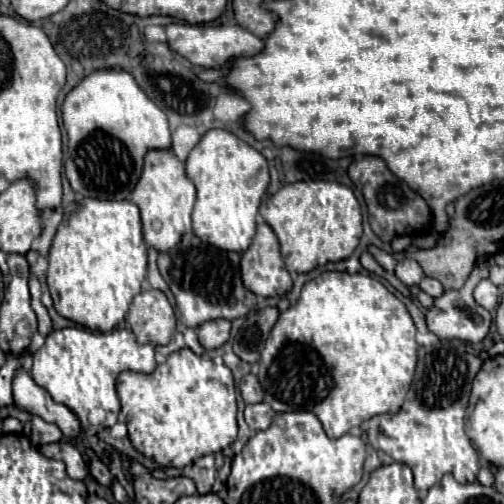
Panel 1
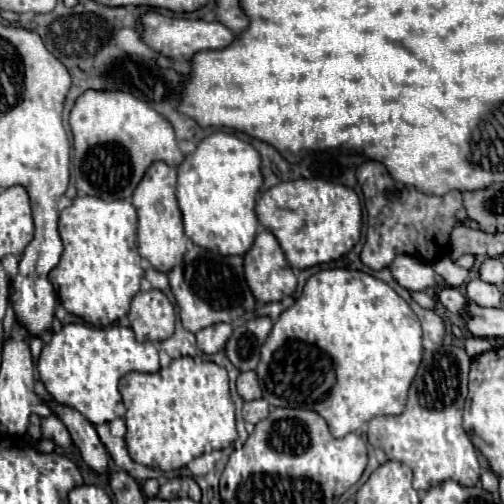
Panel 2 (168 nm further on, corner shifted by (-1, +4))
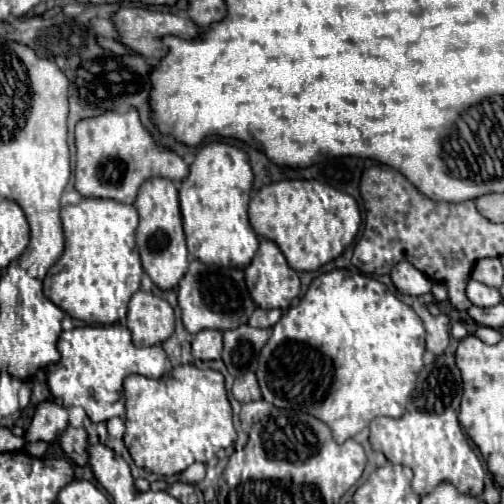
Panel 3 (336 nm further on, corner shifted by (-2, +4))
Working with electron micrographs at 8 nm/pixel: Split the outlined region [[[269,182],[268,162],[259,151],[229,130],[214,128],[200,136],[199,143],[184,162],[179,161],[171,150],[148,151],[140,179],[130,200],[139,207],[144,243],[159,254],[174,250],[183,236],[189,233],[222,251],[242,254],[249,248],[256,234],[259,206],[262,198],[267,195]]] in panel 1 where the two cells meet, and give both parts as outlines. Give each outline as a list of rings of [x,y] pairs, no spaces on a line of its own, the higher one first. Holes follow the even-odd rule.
[[[214,128],[200,136],[200,141],[187,156],[185,174],[196,189],[196,201],[192,209],[191,233],[203,243],[222,251],[242,254],[252,243],[259,222],[259,206],[267,195],[270,182],[268,162],[265,157],[229,130]]]
[[[148,151],[140,179],[130,200],[139,207],[144,243],[159,254],[167,254],[174,250],[183,236],[191,233],[196,189],[186,177],[185,162],[179,161],[173,151]]]

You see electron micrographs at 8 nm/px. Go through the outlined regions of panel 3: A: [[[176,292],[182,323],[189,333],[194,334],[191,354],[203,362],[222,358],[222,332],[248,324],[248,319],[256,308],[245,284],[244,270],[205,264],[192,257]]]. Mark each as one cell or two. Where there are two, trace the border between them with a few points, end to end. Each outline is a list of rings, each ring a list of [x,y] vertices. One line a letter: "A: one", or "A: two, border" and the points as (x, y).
A: two, border (222, 331), (204, 328), (194, 334)

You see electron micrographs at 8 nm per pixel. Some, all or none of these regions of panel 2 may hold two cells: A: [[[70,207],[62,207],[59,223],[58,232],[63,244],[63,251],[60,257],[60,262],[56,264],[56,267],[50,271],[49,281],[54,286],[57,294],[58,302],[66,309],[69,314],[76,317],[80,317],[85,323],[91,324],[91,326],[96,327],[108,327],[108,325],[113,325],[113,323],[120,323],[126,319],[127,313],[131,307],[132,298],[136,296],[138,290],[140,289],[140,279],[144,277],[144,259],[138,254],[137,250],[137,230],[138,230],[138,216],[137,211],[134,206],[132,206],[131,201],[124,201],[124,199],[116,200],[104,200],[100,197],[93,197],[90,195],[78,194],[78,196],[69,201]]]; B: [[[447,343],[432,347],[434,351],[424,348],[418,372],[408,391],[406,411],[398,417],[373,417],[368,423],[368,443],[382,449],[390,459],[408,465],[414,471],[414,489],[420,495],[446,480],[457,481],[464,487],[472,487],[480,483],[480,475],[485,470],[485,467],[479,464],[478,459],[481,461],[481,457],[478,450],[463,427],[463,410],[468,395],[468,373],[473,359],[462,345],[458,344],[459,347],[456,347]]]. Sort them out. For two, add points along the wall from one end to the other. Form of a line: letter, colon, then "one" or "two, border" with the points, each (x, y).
A: one
B: one

